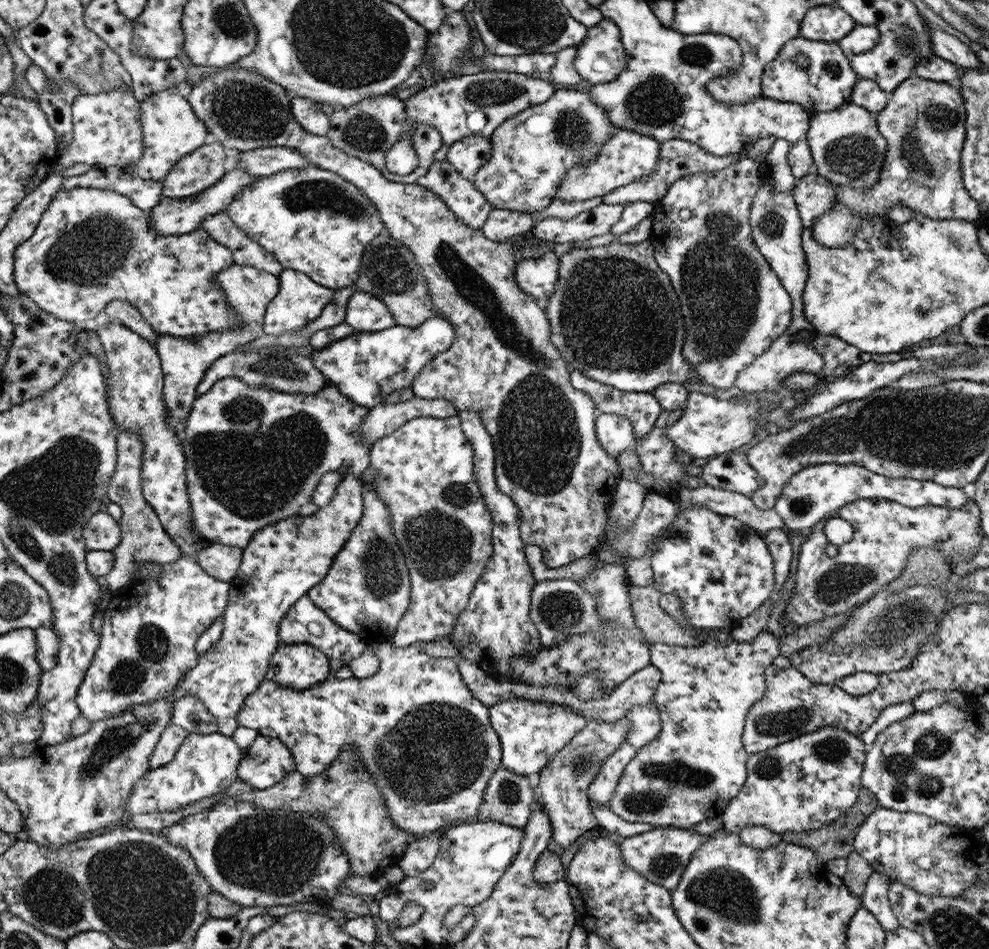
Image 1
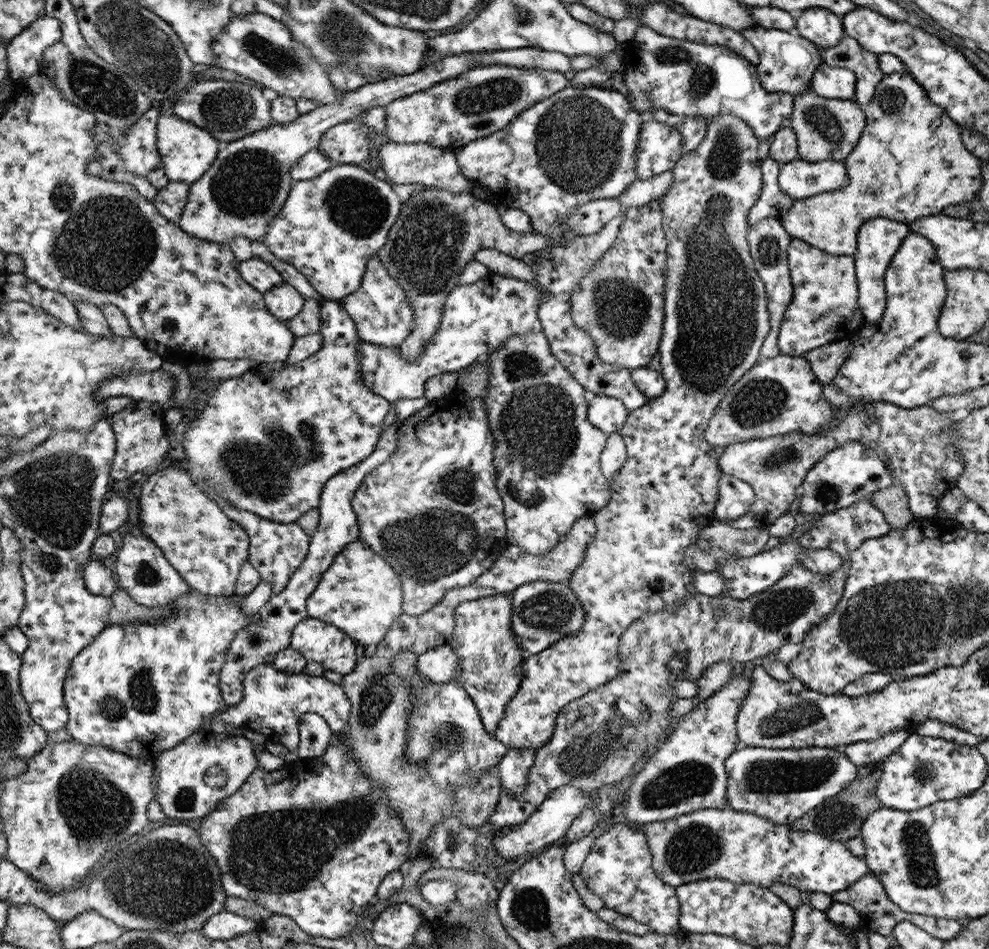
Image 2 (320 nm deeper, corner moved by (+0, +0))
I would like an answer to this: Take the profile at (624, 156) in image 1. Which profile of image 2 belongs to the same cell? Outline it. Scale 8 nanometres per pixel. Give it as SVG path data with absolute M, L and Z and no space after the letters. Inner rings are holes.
M649 119L642 124L635 147L635 180L672 171L681 157L682 136L677 129Z

